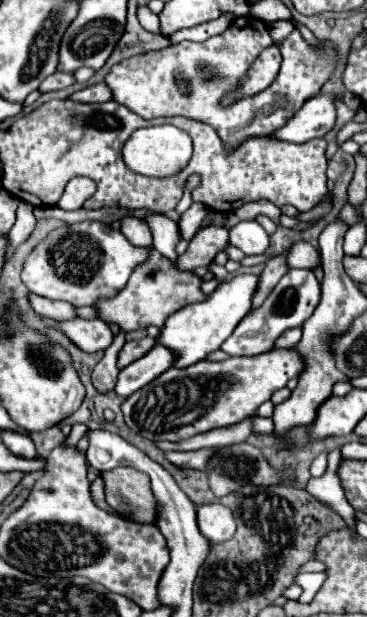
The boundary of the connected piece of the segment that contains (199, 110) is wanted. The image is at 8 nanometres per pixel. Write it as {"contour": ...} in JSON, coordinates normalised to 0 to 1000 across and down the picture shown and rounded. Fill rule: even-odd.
{"contour":[[[659,26],[638,29],[627,45],[599,55],[578,58],[567,68],[490,68],[480,75],[441,78],[431,84],[398,84],[392,91],[365,91],[360,97],[332,97],[327,104],[305,107],[300,120],[289,123],[289,136],[305,143],[311,162],[332,172],[354,175],[376,188],[392,193],[417,193],[436,188],[507,188],[534,191],[550,198],[567,198],[578,207],[589,207],[594,220],[610,227],[610,240],[632,246],[649,240],[665,227],[708,217],[747,214],[785,194],[790,178],[768,175],[785,162],[801,165],[801,175],[817,175],[828,162],[861,156],[877,143],[877,136],[894,130],[899,117],[907,117],[918,91],[899,75],[866,71],[853,79],[801,45],[801,52],[774,62],[757,75],[768,88],[768,107],[757,126],[708,152],[687,159],[665,159],[643,165],[627,175],[594,172],[594,162],[643,143],[649,130],[670,120],[681,104],[698,97],[698,91],[730,78],[747,75],[730,52],[730,39],[692,26]],[[474,113],[496,113],[496,120],[512,126],[518,152],[501,156],[485,149],[474,136]]]}

